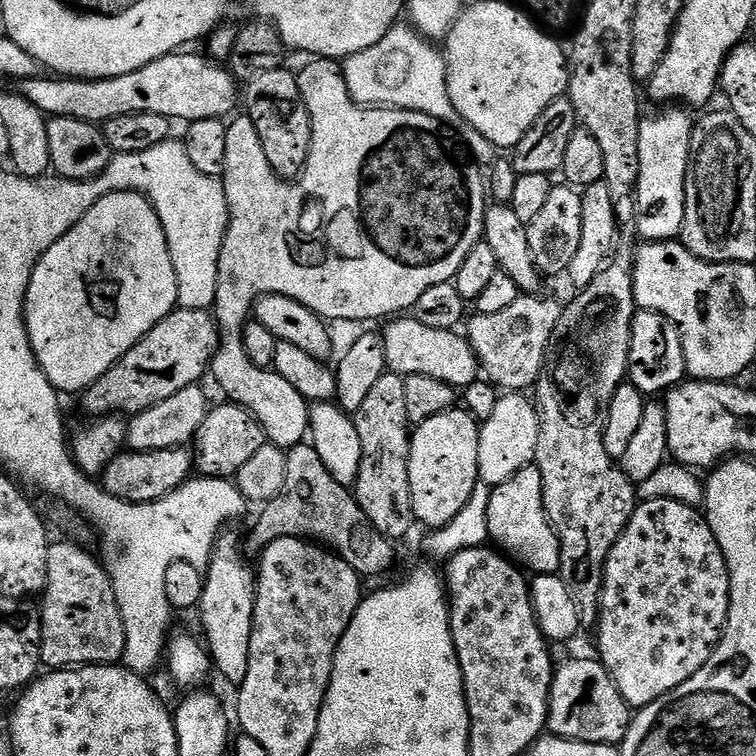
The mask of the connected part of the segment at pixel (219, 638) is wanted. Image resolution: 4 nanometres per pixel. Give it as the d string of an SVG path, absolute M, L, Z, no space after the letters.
M225 531L216 540L212 561L204 572L204 589L198 605L200 624L204 627L208 655L215 671L221 672L232 686L239 686L250 667L250 630L256 601L256 572L240 557L240 540Z

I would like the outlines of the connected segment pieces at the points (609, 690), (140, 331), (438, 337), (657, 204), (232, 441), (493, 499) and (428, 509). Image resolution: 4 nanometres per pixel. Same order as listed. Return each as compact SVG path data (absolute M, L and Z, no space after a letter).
M572 658L555 667L548 695L549 731L567 740L587 744L615 744L624 740L633 718L632 709L599 659Z
M111 192L98 202L94 202L94 206L90 206L90 210L86 210L86 214L82 214L79 222L69 232L62 234L58 238L58 242L54 242L54 246L50 246L50 250L46 250L46 254L42 254L42 258L34 266L34 274L30 278L30 286L26 290L24 299L24 325L28 331L30 346L36 355L36 360L42 366L46 378L50 378L50 382L56 387L57 392L79 394L85 392L94 382L98 382L98 378L102 378L102 374L106 374L106 370L114 367L146 333L154 330L154 326L158 326L158 322L162 322L162 318L170 315L177 307L177 298L178 282L176 281L174 262L170 258L166 230L162 230L162 222L158 218L154 206L140 192Z
M392 318L384 326L382 335L389 372L403 377L422 374L426 378L446 382L457 390L467 388L481 375L480 363L468 345L467 335L456 330L434 330L431 326L422 326L422 322L414 318Z
M668 106L663 110L656 110L653 116L645 115L640 121L640 133L638 134L638 186L636 187L636 222L635 231L640 231L640 236L644 240L656 240L663 242L665 240L676 240L682 230L682 222L686 214L686 174L688 173L688 159L690 158L690 142L692 141L692 130L694 127L693 117L688 117L689 113L680 106Z
M223 402L217 406L209 407L206 418L202 426L198 426L194 441L194 468L200 476L213 476L219 480L234 478L242 466L246 466L246 461L266 443L262 426L251 416L240 404Z
M534 466L518 470L514 478L491 489L488 512L491 543L521 569L532 574L556 574L560 570L560 539L544 509L542 474Z
M463 407L451 408L426 422L415 425L410 446L410 498L412 514L431 530L442 528L462 511L480 482L478 438L480 424Z

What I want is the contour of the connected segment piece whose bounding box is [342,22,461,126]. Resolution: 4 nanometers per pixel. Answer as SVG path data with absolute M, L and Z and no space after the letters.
M397 23L378 46L348 57L342 67L344 81L356 104L430 114L430 118L438 118L438 122L449 126L461 123L454 102L450 102L443 51L407 23Z

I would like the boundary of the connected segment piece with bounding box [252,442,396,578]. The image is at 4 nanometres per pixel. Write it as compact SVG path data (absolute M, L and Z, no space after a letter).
M310 442L287 449L286 482L282 482L279 494L259 512L260 517L252 528L252 544L256 550L267 548L279 536L318 538L323 547L342 557L362 578L382 575L396 560L393 541L374 530L370 518L362 514L355 495L345 485L334 482Z

